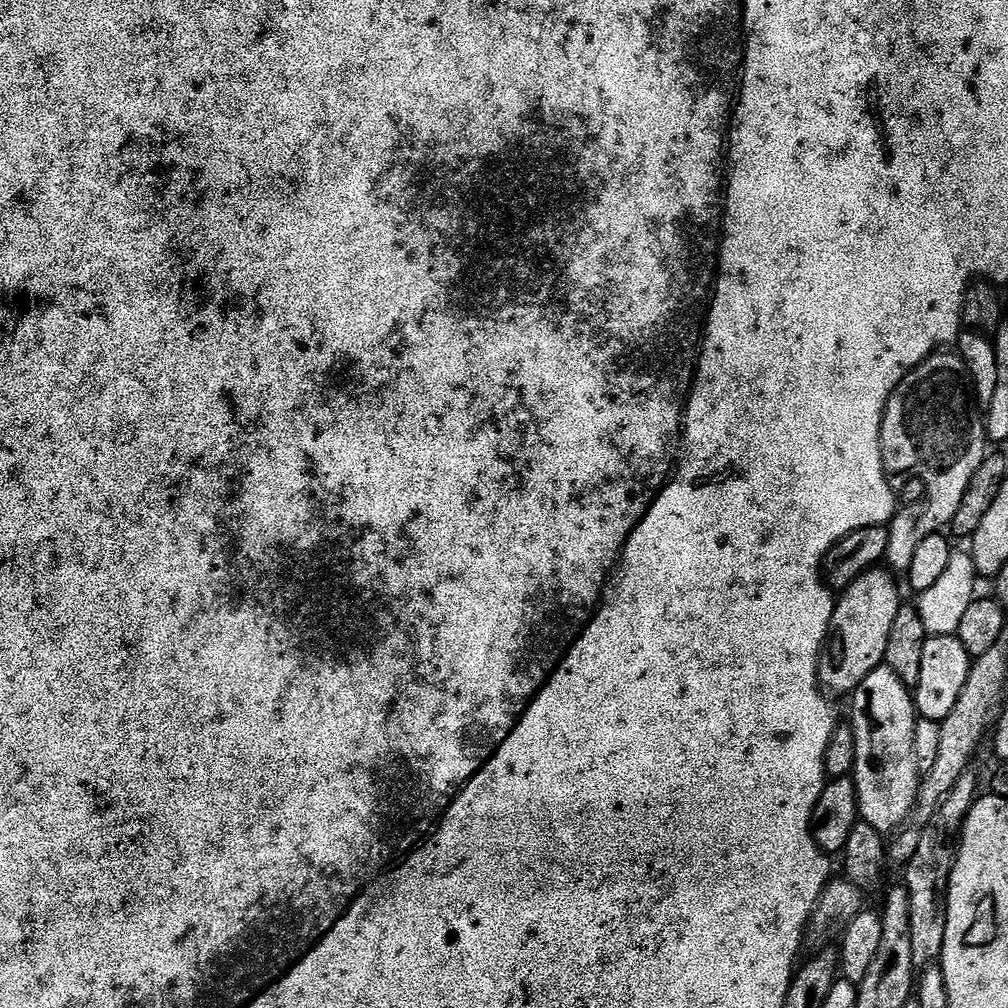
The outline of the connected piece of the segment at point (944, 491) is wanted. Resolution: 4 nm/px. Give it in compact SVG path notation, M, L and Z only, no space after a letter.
M940 350L929 355L917 368L912 369L904 380L892 391L892 397L884 408L884 421L880 427L880 453L884 463L885 476L893 489L901 490L910 476L920 476L922 483L928 487L924 500L912 504L909 508L901 507L894 517L894 526L888 528L888 549L884 555L887 567L896 574L907 574L910 562L918 545L930 534L947 529L958 513L963 496L979 470L986 455L986 420L976 409L974 389L968 375L968 367L959 355Z

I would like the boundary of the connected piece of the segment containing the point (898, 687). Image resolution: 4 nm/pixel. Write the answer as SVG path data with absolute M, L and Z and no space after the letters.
M887 666L875 668L870 674L866 674L864 681L851 693L852 717L850 723L856 739L856 797L860 803L859 819L865 824L874 826L882 834L892 834L897 831L911 817L912 809L916 807L916 795L920 792L922 773L916 766L914 758L914 729L918 713L916 701L909 685Z

